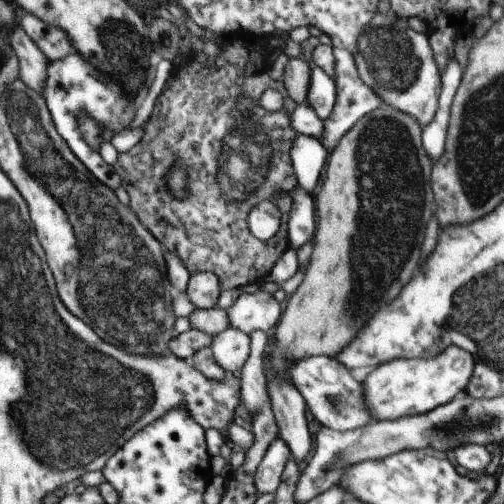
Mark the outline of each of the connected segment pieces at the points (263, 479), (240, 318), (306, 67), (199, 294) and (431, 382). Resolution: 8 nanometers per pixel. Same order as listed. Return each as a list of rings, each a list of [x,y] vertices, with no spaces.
[[[276,437],[271,441],[254,474],[254,485],[260,492],[260,496],[267,492],[275,492],[280,483],[283,467],[290,456],[289,449],[283,440]]]
[[[265,292],[240,293],[235,302],[225,311],[228,326],[245,334],[259,328],[274,326],[280,306]]]
[[[299,57],[287,59],[279,80],[287,91],[289,98],[298,105],[306,102],[306,90],[310,79],[310,64]]]
[[[203,271],[191,275],[185,293],[194,308],[213,309],[219,302],[219,278],[210,271]]]
[[[448,346],[434,357],[391,360],[389,364],[381,364],[369,380],[363,380],[362,399],[371,421],[394,421],[421,415],[448,403],[463,391],[471,380],[473,370],[472,356],[455,346]]]

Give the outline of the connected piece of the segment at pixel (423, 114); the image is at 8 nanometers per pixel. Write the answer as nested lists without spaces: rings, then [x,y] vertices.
[[[393,12],[385,16],[377,13],[373,24],[361,34],[358,44],[355,68],[357,75],[369,88],[372,88],[391,110],[407,113],[420,123],[421,127],[431,122],[438,109],[439,68],[427,44],[427,36],[413,31],[405,19],[396,17]]]

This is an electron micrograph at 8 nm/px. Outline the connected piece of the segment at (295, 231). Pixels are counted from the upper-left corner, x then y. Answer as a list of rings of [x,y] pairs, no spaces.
[[[297,185],[288,192],[288,195],[292,201],[286,234],[289,247],[297,250],[308,240],[313,240],[317,223],[316,205],[314,196]]]

